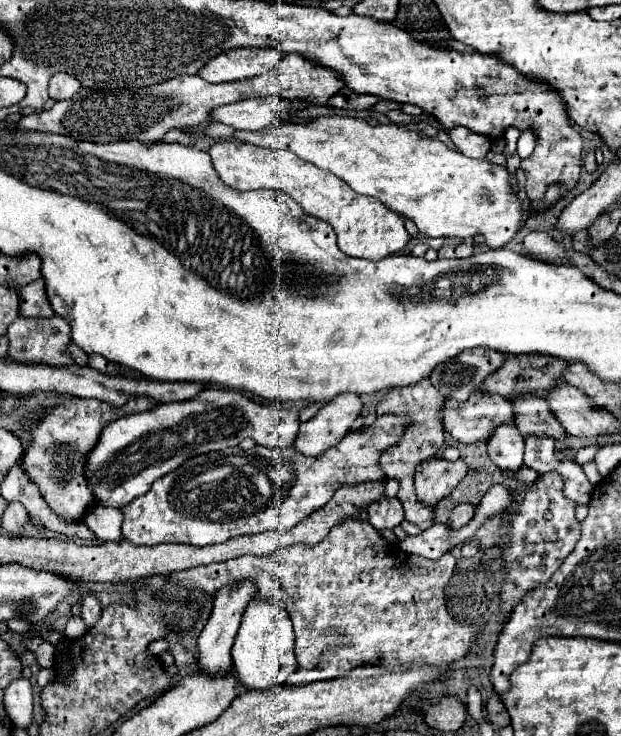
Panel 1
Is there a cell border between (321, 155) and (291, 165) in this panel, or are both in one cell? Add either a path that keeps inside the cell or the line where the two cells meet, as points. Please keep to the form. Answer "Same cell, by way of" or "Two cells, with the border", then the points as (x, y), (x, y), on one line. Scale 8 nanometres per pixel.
Two cells, with the border (257, 146), (285, 149), (294, 152), (304, 161), (313, 163), (323, 170), (336, 174), (348, 185)

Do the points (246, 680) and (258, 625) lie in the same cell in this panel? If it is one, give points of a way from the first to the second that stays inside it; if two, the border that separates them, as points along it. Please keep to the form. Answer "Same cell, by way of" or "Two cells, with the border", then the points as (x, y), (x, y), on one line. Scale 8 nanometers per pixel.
Same cell, by way of (255, 654)

